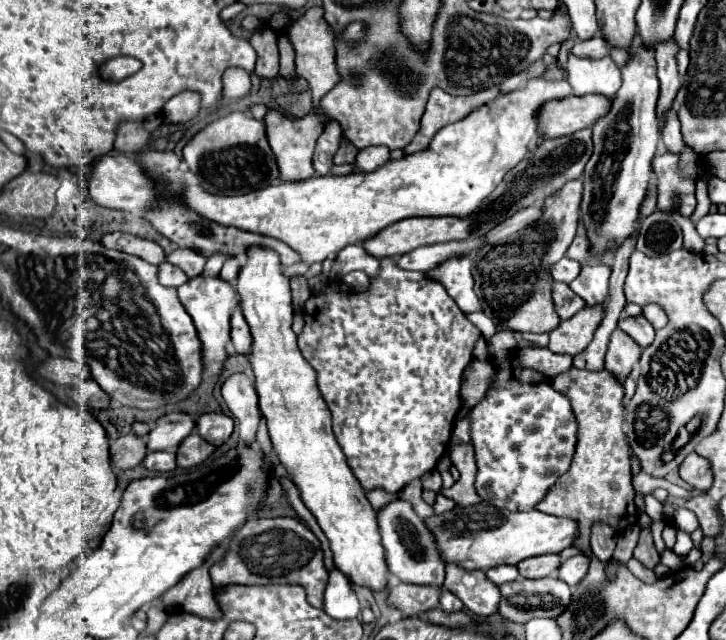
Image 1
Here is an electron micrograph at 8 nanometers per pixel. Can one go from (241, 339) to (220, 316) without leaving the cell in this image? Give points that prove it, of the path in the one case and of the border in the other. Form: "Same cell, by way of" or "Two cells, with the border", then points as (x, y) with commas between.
Two cells, with the border (230, 345), (230, 319), (232, 313), (237, 308), (239, 308)

